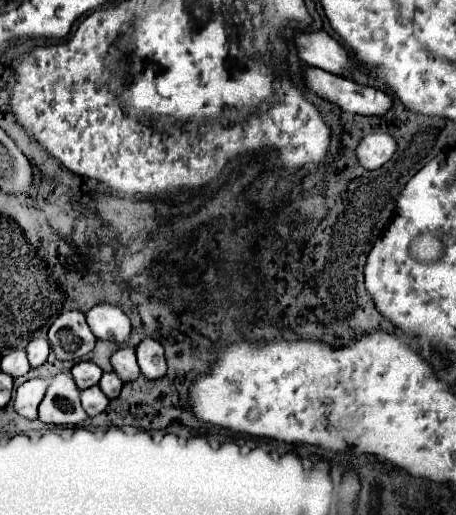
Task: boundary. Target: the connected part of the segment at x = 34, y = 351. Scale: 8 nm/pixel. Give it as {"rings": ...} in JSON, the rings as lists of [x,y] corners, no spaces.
{"rings":[[[41,338],[31,340],[31,342],[27,344],[27,358],[29,358],[31,368],[41,366],[41,364],[47,360],[49,350],[51,350],[51,348],[49,348],[49,342],[47,342],[47,340],[41,340]]]}

